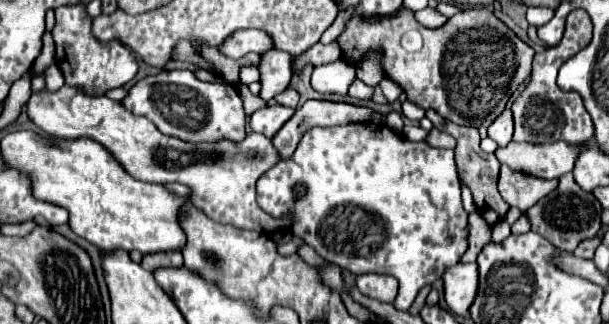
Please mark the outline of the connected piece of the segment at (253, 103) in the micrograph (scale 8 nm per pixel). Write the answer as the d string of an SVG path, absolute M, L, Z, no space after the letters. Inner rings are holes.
M239 84L236 88L237 92L239 92L239 96L243 98L243 104L245 104L245 112L247 112L247 116L251 116L255 110L267 106L267 102L265 102L263 98L259 98L259 96L253 96L245 84Z

